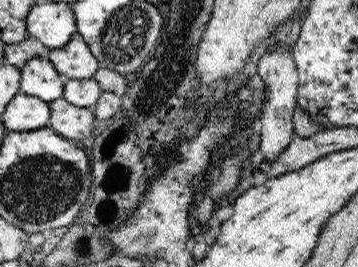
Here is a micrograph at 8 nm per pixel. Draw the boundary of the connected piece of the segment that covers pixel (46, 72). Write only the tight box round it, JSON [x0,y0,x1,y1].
[20,56,66,104]

